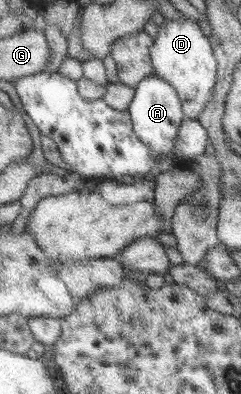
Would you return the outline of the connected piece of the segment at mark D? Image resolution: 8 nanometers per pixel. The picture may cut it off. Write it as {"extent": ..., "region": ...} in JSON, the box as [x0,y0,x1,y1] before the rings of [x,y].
{"extent":[149,18,217,120],"region":[[[190,18],[161,20],[158,35],[149,52],[155,75],[172,84],[178,91],[182,99],[182,114],[186,118],[197,120],[206,103],[212,99],[213,87],[217,81],[217,60],[209,37],[204,35],[198,23]]]}

